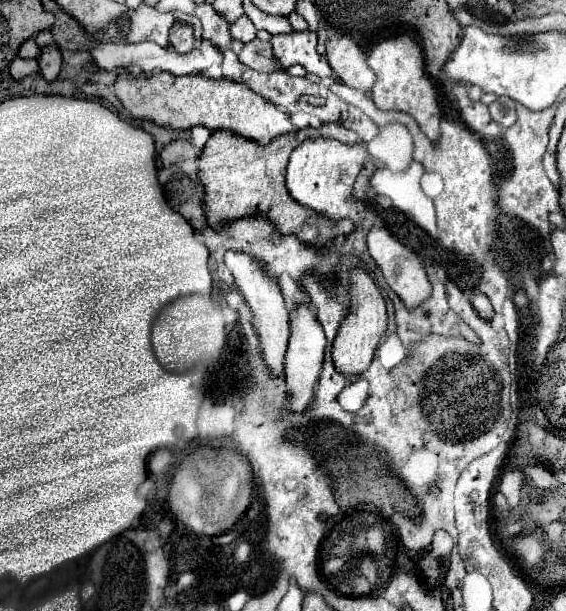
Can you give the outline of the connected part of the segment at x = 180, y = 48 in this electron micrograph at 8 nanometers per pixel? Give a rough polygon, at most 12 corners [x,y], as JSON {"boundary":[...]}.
{"boundary":[[176,22],[170,32],[170,46],[178,54],[194,48],[190,24]]}

